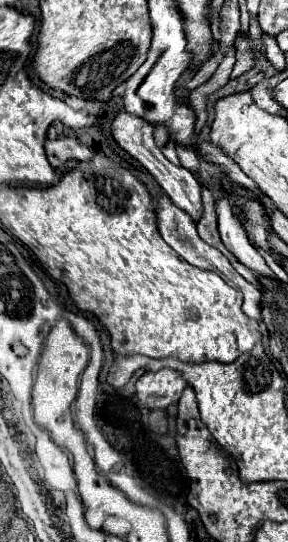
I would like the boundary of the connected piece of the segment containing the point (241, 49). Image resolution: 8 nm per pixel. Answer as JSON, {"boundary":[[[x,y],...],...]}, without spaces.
{"boundary":[[[239,38],[237,44],[235,44],[235,48],[237,48],[237,52],[235,52],[237,62],[235,62],[235,66],[233,66],[231,78],[239,78],[239,76],[243,76],[243,74],[245,74],[247,70],[251,70],[251,66],[255,64],[255,62],[253,62],[251,44],[249,44],[245,38]]]}

